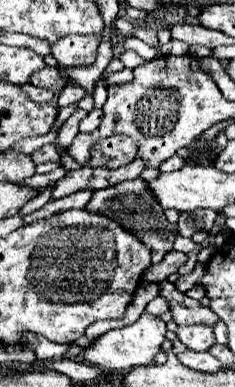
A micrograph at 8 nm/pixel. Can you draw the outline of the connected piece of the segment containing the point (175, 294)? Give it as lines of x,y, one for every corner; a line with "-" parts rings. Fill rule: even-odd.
163,281
161,295
169,299
171,311
173,311
173,321
181,327
183,325
205,325
205,327
213,329
219,321
219,317
215,315
215,311
211,311
211,307
205,307
199,301
187,297
171,281

